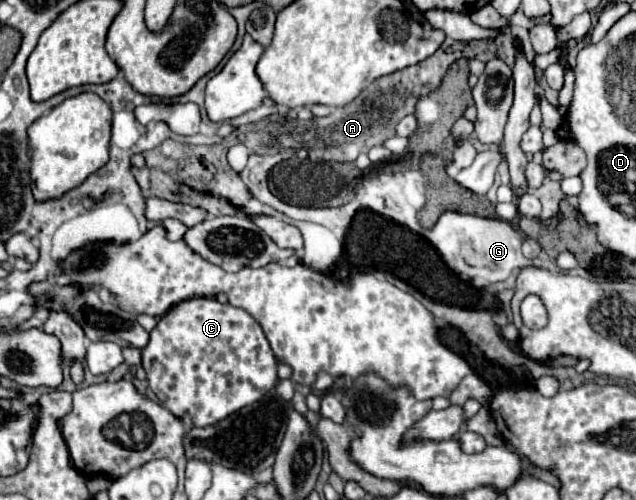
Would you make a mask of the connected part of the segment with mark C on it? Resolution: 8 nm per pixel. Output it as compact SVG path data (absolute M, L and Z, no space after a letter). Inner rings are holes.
M192 298L170 308L158 326L150 332L150 342L142 350L142 366L148 374L148 384L160 404L168 408L190 430L194 426L212 426L232 412L258 402L278 384L278 360L262 332L262 326L242 308L220 304L216 298Z

